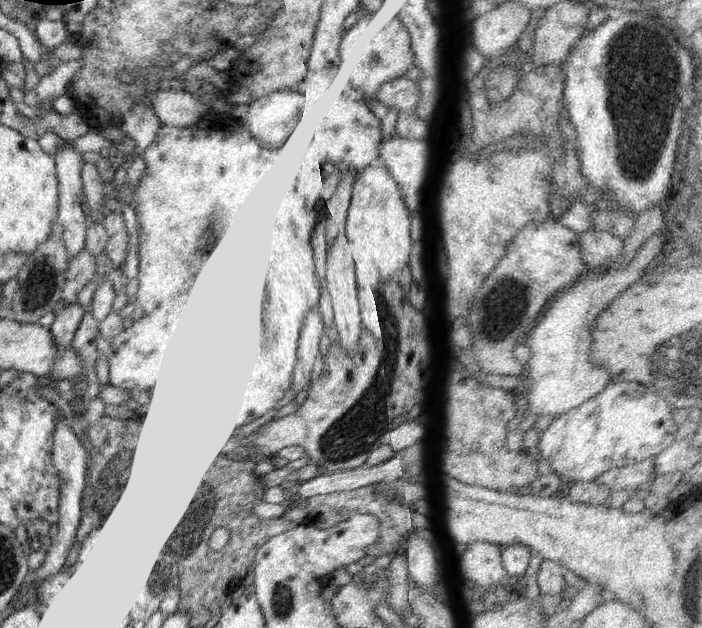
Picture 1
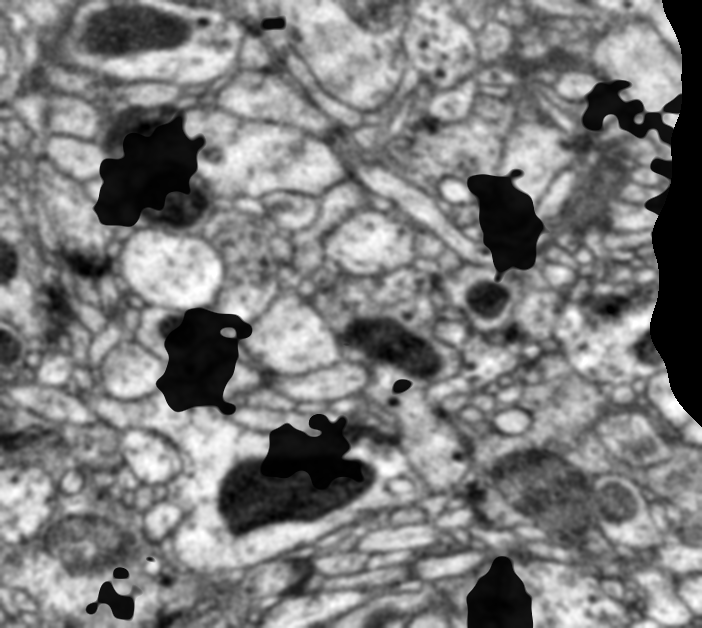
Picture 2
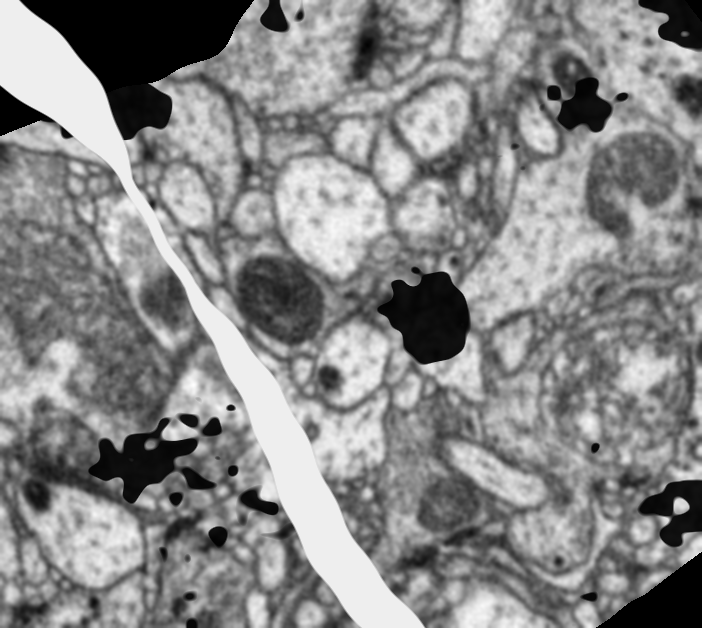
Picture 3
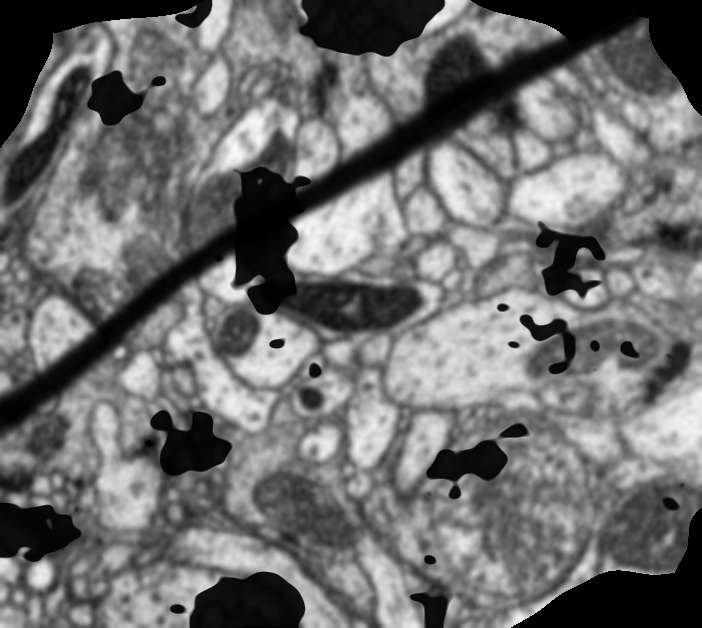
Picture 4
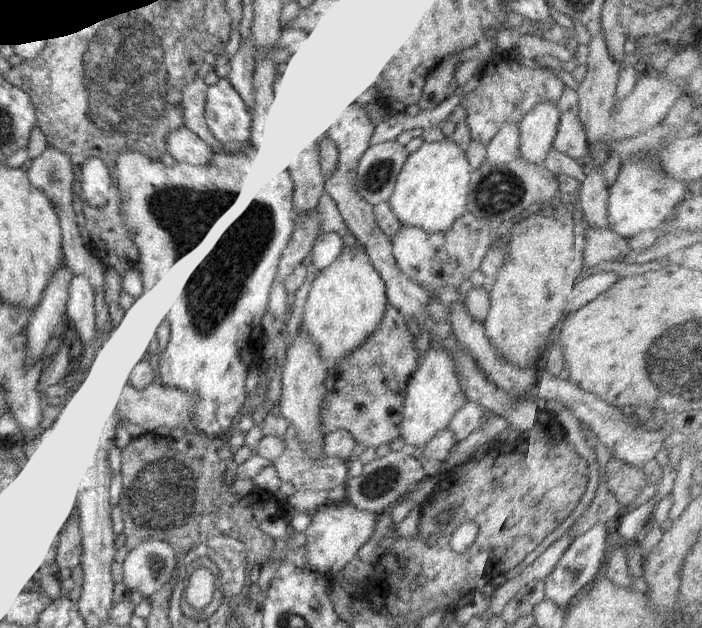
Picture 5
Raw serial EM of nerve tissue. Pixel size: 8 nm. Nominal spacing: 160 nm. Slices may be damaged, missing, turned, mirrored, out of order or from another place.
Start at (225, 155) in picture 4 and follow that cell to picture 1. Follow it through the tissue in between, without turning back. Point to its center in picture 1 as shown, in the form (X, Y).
(275, 118)

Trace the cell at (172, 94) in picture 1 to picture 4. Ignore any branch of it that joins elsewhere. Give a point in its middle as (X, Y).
(351, 308)

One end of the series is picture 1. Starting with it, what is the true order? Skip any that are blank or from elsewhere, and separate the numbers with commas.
1, 2, 5, 3, 4

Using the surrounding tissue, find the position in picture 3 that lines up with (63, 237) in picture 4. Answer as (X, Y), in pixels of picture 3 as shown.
(3, 432)

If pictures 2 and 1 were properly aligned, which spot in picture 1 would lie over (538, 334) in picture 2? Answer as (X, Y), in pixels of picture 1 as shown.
(334, 518)

